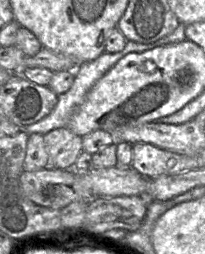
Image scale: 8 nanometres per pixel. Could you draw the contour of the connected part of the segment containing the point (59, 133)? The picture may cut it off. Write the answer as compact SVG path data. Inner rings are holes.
M68 127L56 128L43 135L49 156L49 167L73 170L82 151L82 137Z

